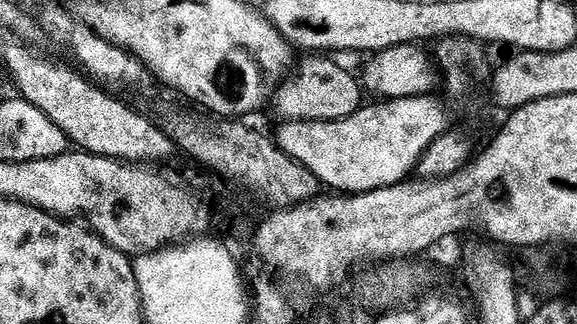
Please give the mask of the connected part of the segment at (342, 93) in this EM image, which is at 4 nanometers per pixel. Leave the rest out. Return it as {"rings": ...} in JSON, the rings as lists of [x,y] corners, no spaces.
{"rings":[[[333,58],[305,59],[309,60],[302,62],[297,76],[291,77],[292,75],[290,75],[276,89],[275,95],[272,97],[271,108],[282,116],[282,121],[342,120],[355,114],[358,108],[362,107],[361,92],[363,93],[363,88],[356,75],[353,77],[347,69],[340,68],[333,61],[336,59]]]}

